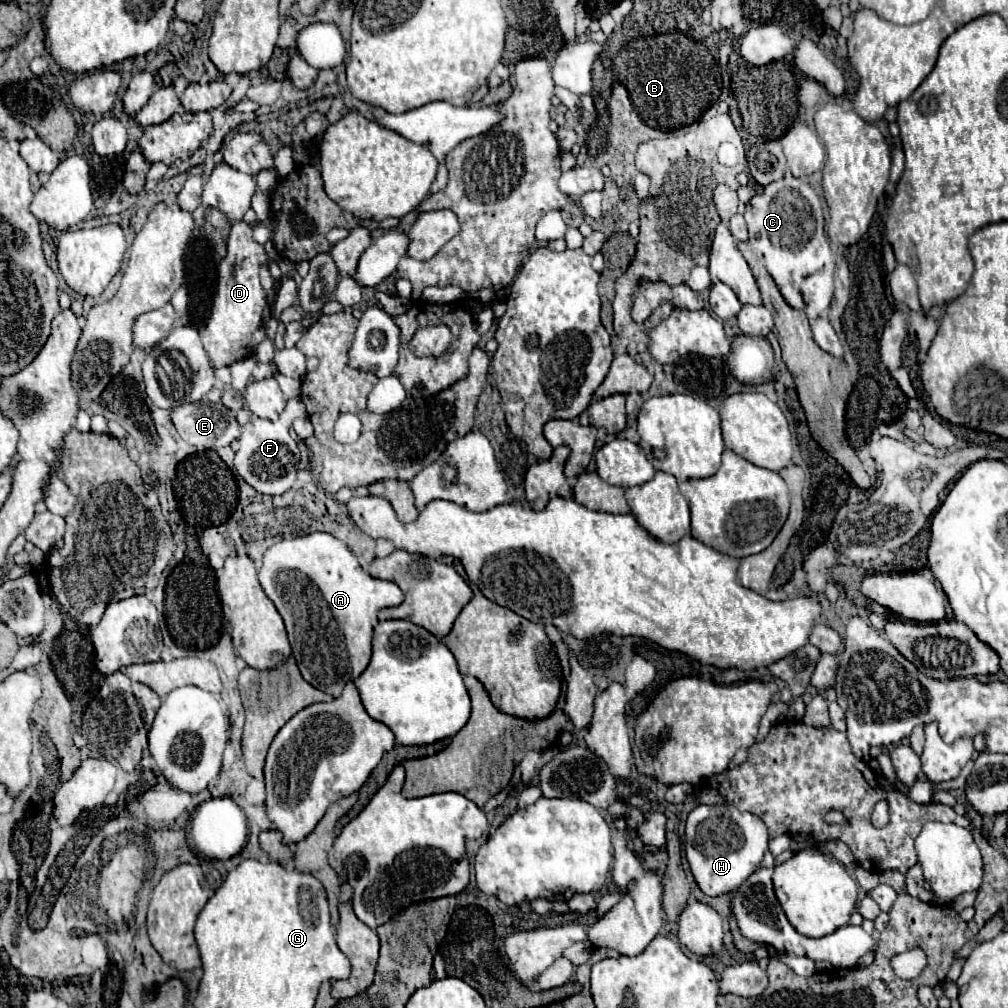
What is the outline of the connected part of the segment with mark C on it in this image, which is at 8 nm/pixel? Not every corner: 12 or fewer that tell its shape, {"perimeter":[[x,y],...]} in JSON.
{"perimeter":[[791,175],[749,199],[749,245],[809,319],[833,297],[821,201]]}

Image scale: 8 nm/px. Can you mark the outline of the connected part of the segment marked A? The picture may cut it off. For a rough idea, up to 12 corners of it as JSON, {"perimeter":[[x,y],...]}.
{"perimeter":[[319,531],[269,547],[259,583],[303,679],[339,697],[379,611],[403,603]]}

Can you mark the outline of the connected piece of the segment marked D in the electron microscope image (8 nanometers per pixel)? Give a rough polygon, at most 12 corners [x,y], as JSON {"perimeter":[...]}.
{"perimeter":[[233,223],[211,317],[201,331],[215,367],[267,337],[259,283],[265,247]]}

